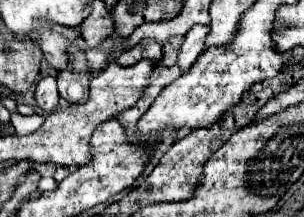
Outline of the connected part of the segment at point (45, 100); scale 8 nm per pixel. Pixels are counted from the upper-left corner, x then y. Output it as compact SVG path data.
M44 77L42 81L38 81L36 85L36 93L34 93L34 99L36 99L36 105L50 113L58 107L58 87L56 87L56 77Z

